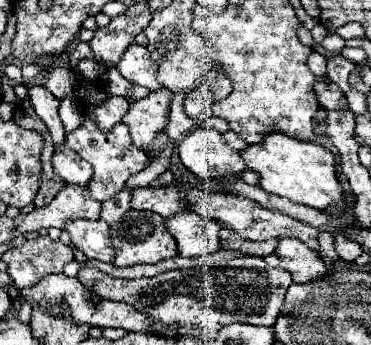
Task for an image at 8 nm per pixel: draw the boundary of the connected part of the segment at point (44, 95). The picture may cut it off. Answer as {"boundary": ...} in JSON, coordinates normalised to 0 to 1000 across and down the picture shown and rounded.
{"boundary":[[[86,246],[78,258],[78,287],[97,330],[135,380],[146,426],[167,426],[173,368],[156,339],[156,287],[119,246]]]}

